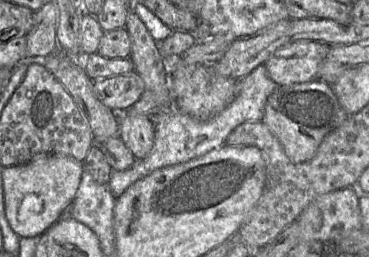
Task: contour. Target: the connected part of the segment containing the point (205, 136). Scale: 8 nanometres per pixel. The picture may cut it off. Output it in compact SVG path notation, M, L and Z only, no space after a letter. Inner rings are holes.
M263 64L240 80L239 91L233 102L208 120L196 119L175 109L159 112L152 117L155 140L150 154L144 159L135 159L127 170L112 171L108 182L112 195L118 198L136 181L157 169L188 162L221 147L229 134L245 122L262 121L267 99L278 87Z

